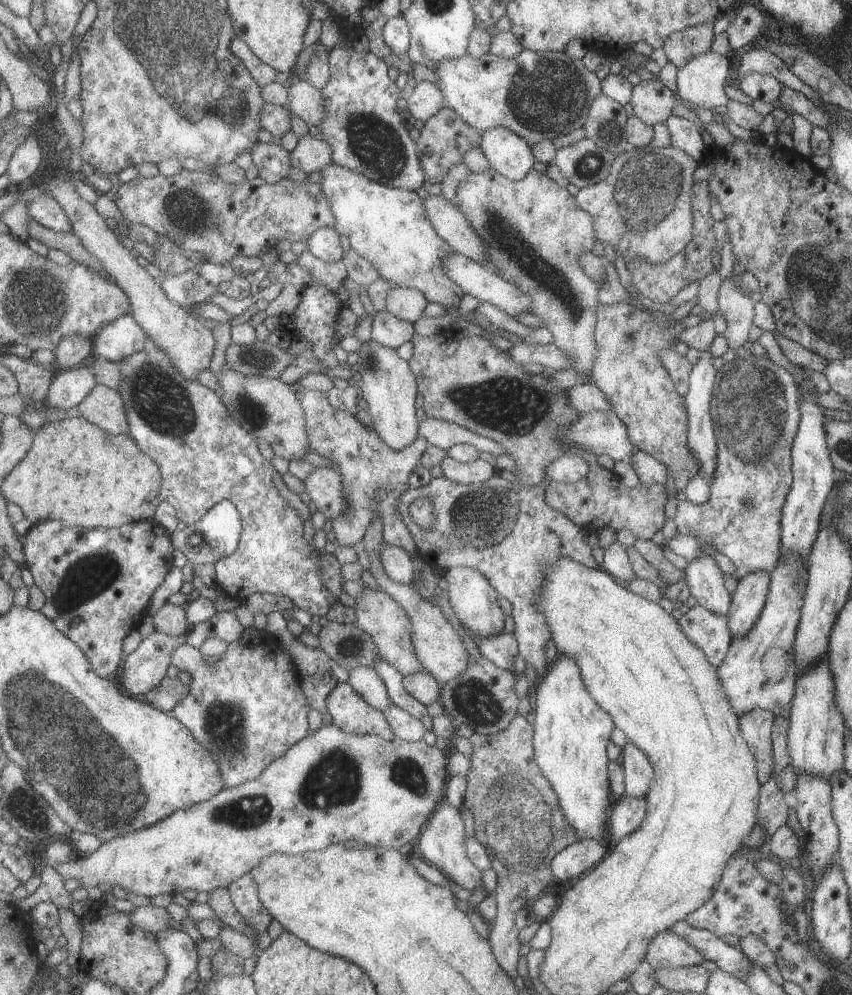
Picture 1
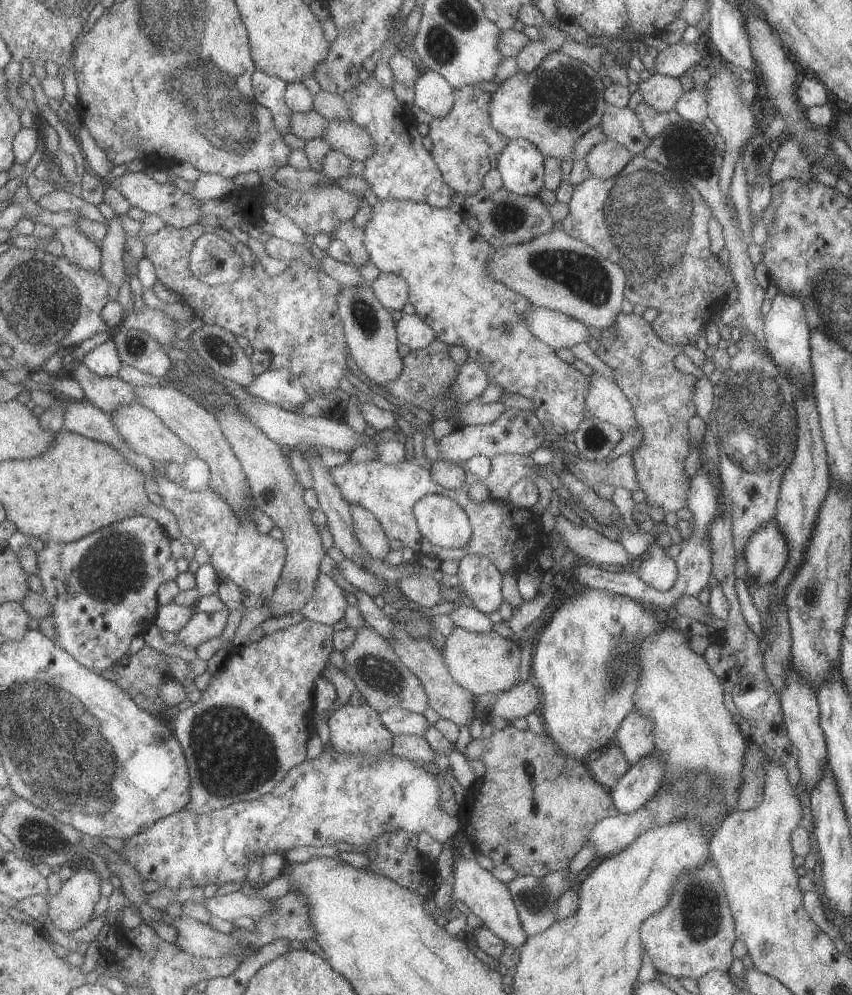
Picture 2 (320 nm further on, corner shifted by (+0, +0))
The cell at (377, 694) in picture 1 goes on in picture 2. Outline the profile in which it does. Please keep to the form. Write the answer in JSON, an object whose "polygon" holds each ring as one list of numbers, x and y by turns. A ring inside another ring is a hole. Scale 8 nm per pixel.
{"polygon":[[391,708,380,713,381,721,394,736,414,735,424,737,431,726,424,715,402,709]]}

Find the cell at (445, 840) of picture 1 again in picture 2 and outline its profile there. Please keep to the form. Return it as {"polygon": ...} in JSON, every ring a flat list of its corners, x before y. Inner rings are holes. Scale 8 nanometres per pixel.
{"polygon":[[459,850,453,867,454,876,452,879,454,880,454,887,451,896,452,901,461,900,464,902,471,912,474,912,482,920,482,926,490,929,504,944,520,948,528,940,529,936,526,934,524,928,522,928,516,905,507,884,500,882,490,871,482,868,475,860,467,860,460,854]]}

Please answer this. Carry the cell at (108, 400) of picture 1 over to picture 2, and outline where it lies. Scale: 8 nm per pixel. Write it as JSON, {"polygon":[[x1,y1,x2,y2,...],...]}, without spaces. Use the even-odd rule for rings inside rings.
{"polygon":[[140,403,120,405,111,415,118,432,130,445,130,448,138,454,146,455,154,462,164,464,176,462,182,466,188,459,196,456,193,448,190,448,179,436,173,434,172,430,152,409]]}

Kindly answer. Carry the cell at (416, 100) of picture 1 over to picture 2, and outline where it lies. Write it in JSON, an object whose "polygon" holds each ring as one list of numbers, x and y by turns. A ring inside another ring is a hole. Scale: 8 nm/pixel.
{"polygon":[[430,69,420,73,412,91,416,106,436,118,444,118,454,106,456,90,444,76]]}

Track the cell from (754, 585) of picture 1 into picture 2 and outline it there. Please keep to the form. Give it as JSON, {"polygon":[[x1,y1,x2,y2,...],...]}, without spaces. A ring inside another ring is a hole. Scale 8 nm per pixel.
{"polygon":[[775,518,756,529,745,550,749,573,763,585,778,578,789,557,789,544]]}

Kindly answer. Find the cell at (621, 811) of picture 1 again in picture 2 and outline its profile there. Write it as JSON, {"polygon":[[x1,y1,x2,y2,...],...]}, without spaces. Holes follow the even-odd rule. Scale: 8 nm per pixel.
{"polygon":[[654,753,632,765,609,790,620,814,630,814,638,810,661,788,664,778,665,762]]}

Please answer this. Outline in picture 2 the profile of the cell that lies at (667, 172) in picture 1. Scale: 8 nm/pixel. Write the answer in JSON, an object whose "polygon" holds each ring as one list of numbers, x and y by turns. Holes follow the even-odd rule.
{"polygon":[[642,155,634,156,616,176,587,178,573,188,567,205,569,213,562,221,562,228,625,270,626,300,634,305,654,307,659,312,651,323,656,334,669,345,696,344,698,330,707,326,712,316,725,308,728,293,736,287,731,268,722,264,710,249,708,222,713,214,711,206,698,190,687,181,677,182,672,178,672,170]]}

